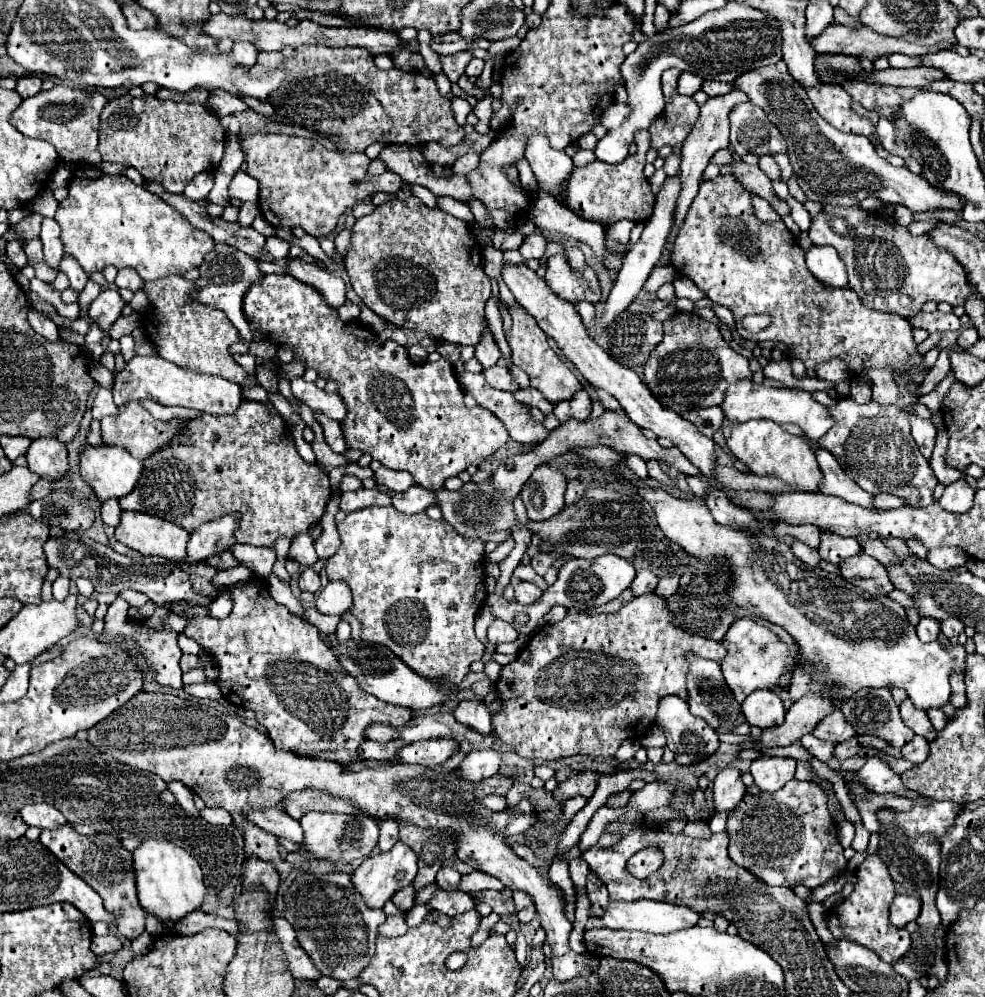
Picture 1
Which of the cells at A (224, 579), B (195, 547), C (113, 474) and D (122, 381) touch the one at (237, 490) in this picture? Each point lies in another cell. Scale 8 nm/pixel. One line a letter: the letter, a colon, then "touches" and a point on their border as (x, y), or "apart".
A: apart
B: touches (222, 516)
C: touches (136, 483)
D: touches (223, 414)

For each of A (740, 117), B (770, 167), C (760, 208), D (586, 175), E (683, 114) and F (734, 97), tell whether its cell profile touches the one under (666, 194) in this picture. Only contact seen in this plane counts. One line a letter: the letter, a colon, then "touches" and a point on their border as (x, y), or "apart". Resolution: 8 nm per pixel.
A: apart
B: apart
C: apart
D: touches (652, 209)
E: apart
F: touches (676, 199)

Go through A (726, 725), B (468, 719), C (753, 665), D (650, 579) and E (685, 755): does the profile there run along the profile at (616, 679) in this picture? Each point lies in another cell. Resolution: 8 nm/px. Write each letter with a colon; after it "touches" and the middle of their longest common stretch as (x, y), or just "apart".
A: touches (688, 667)
B: touches (491, 724)
C: touches (725, 651)
D: touches (644, 593)
E: touches (666, 697)

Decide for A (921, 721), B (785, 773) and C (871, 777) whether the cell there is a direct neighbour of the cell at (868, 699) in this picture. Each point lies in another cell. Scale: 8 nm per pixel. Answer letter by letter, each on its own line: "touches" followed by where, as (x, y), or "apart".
A: touches (904, 722)
B: apart
C: apart

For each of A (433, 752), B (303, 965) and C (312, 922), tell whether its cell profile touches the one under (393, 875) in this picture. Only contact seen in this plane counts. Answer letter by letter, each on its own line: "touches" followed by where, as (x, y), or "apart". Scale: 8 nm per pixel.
A: apart
B: apart
C: touches (362, 895)

